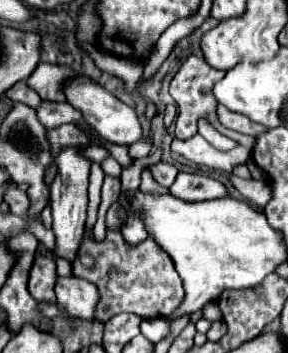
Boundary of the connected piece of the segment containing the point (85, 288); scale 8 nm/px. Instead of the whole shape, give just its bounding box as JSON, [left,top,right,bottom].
[56,277,100,321]

